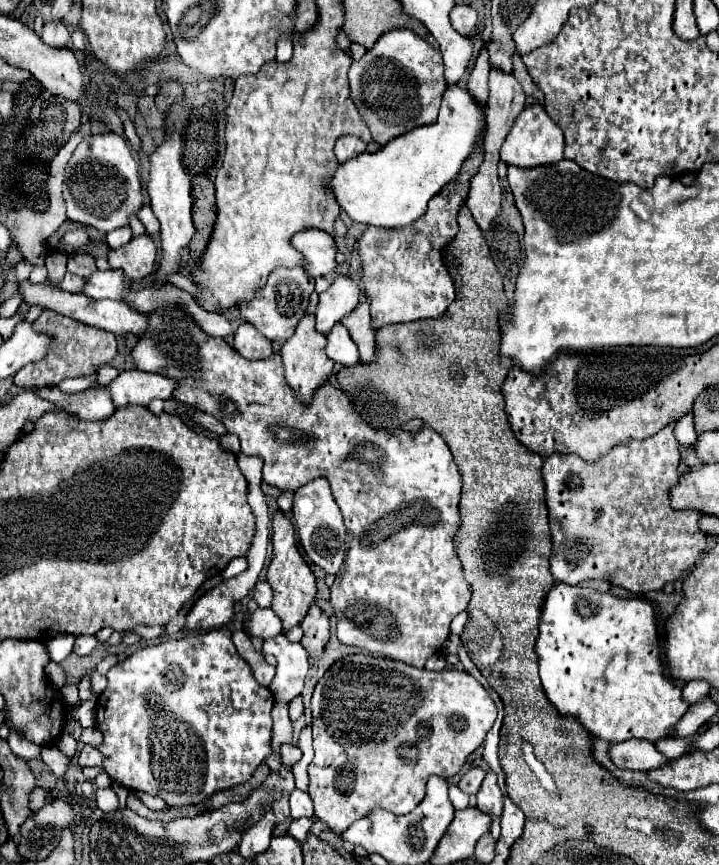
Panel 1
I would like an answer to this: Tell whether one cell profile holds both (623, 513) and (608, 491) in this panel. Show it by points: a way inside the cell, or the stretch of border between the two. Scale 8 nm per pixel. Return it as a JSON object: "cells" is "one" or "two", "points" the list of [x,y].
{"cells":"one","points":[[617,503]]}

